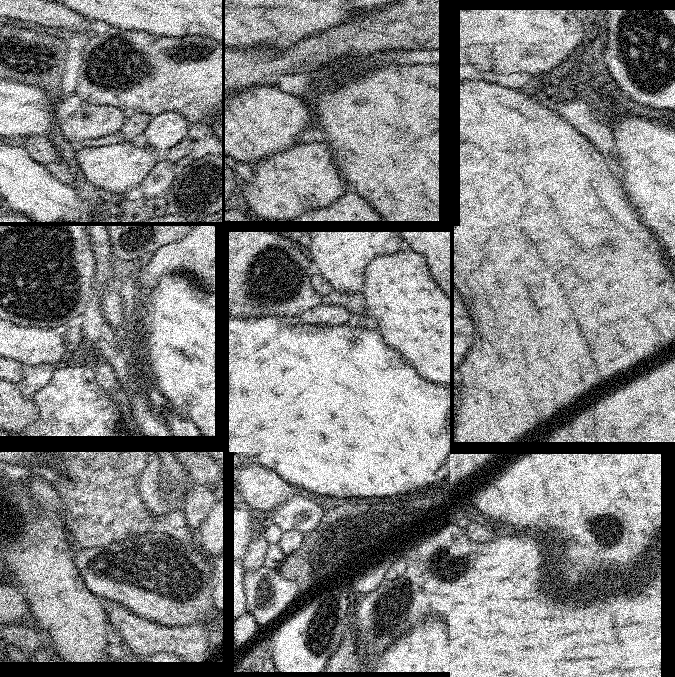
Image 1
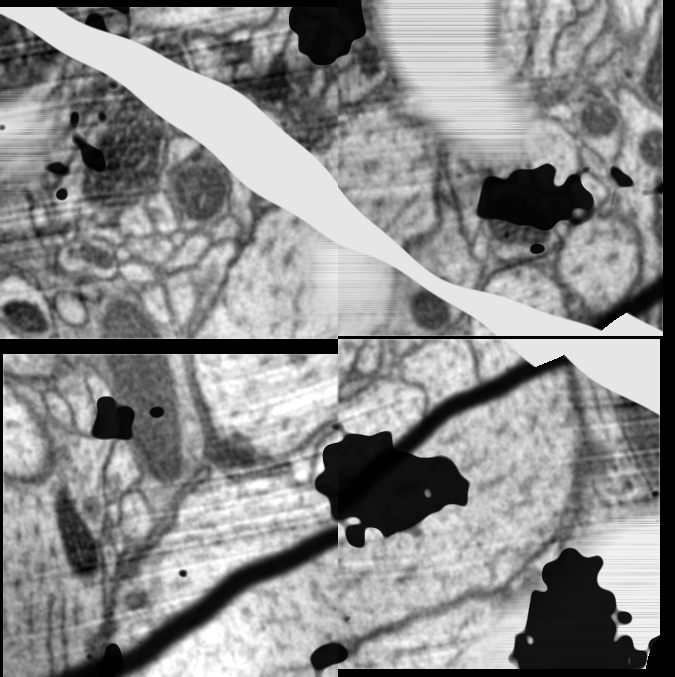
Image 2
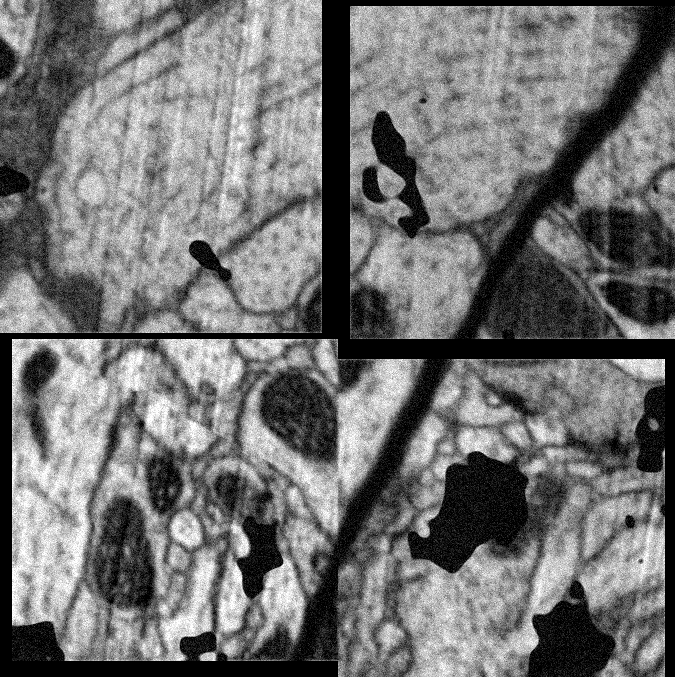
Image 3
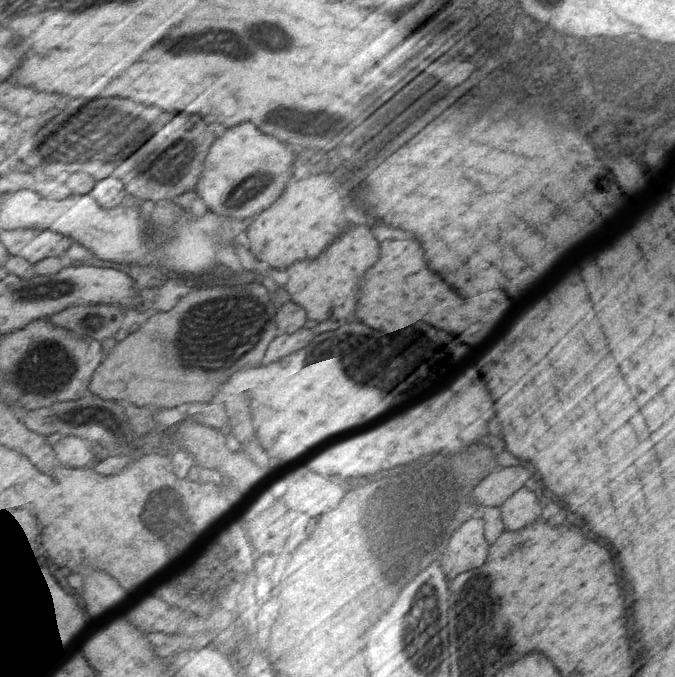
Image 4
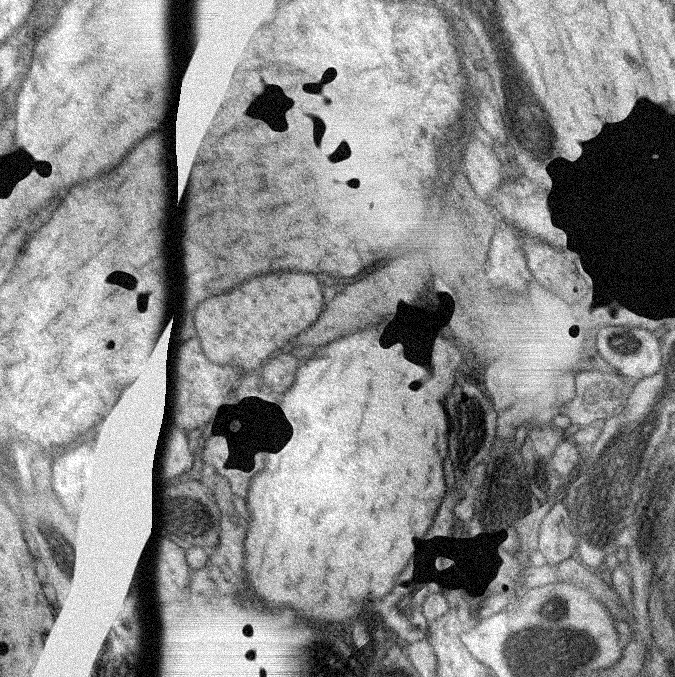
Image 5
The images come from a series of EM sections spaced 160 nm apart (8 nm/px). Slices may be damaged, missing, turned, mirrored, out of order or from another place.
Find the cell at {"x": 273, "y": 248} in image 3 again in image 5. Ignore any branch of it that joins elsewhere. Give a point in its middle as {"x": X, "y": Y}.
{"x": 242, "y": 331}

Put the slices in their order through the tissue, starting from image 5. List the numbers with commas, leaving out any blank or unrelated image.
5, 2, 1, 3, 4

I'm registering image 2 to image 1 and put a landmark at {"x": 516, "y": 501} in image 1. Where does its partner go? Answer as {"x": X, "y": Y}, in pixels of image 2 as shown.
{"x": 128, "y": 581}

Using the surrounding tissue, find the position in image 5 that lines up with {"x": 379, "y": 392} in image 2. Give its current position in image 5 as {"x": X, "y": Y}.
{"x": 258, "y": 342}

